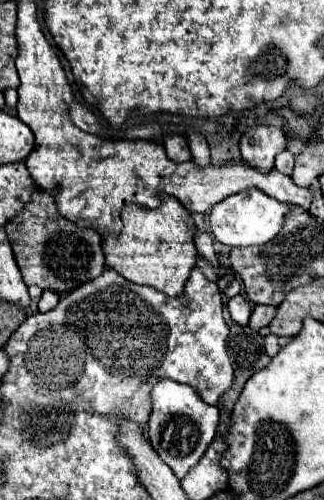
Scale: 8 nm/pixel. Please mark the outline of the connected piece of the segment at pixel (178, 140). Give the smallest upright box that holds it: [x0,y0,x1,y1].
[163,135,191,163]

